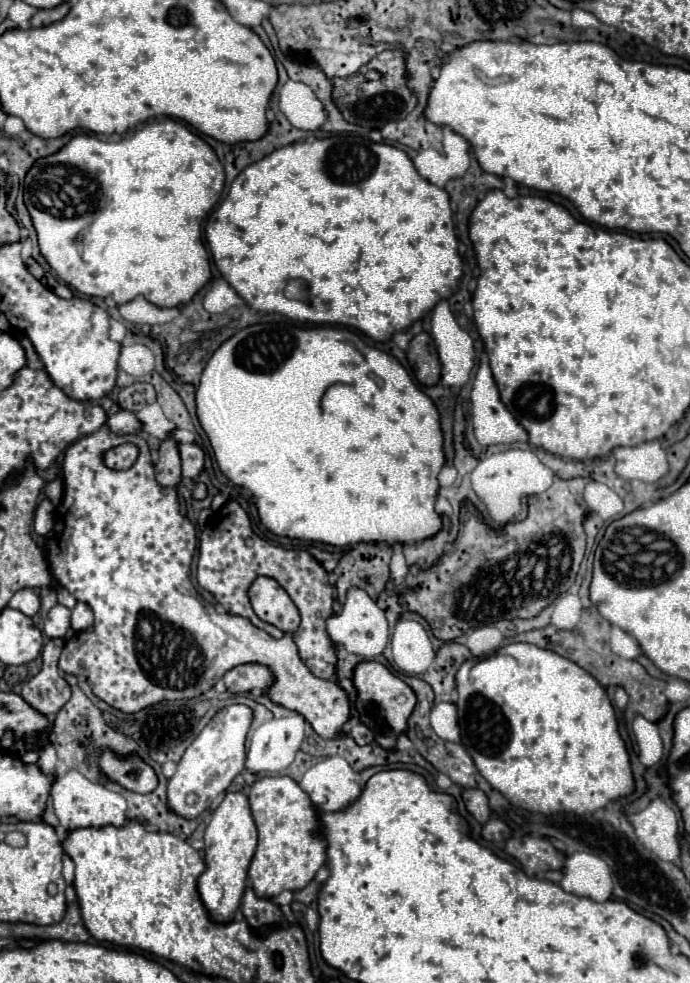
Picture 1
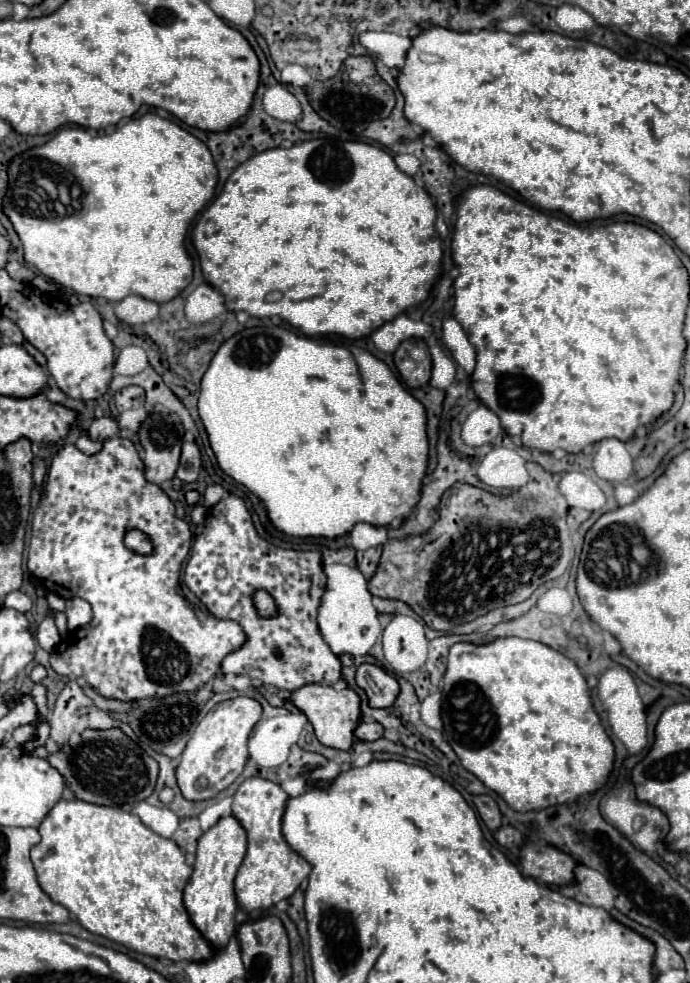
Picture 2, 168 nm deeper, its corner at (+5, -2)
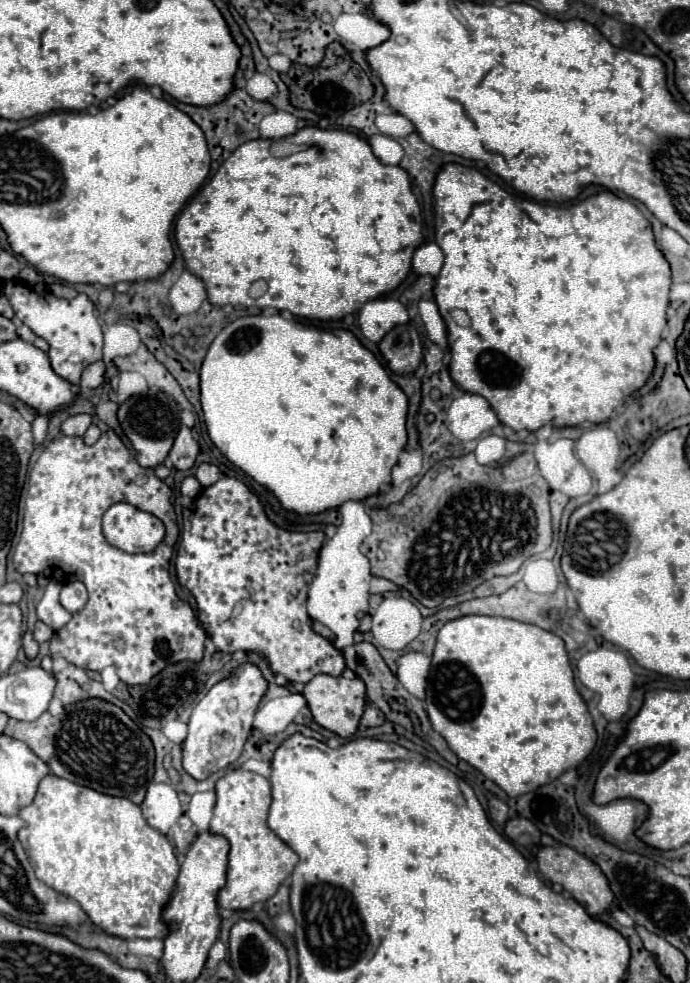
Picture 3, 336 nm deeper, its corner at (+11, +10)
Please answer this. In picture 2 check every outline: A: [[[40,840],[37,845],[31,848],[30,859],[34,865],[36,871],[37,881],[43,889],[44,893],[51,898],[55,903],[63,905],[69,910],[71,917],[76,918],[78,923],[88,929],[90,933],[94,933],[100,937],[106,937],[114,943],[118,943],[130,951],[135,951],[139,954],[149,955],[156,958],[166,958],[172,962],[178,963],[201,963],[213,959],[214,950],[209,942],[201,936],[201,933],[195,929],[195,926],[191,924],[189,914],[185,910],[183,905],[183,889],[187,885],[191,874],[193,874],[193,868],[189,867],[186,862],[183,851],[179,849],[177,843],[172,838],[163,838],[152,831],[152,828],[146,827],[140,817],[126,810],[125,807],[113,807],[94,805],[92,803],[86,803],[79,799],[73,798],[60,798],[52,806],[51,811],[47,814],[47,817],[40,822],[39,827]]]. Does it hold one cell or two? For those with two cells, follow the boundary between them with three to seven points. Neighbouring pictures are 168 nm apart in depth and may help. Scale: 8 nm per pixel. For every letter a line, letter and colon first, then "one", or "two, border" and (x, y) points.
A: one

